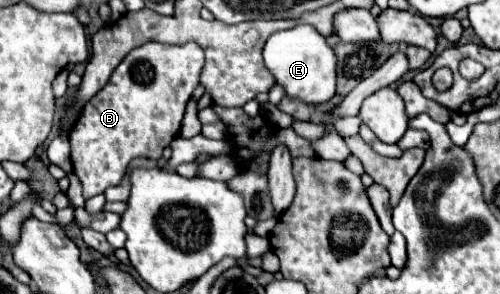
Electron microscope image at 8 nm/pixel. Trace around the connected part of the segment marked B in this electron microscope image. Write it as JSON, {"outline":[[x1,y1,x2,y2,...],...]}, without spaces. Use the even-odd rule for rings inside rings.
{"outline":[[144,43,142,47,136,47,122,59,122,63,114,69,106,87,88,101,84,113,68,133,72,145,72,165,74,173,82,183,84,199,100,195,108,187,118,185,128,169,128,163,134,157,150,157,150,159,162,157,164,147,168,147,170,141,180,133,184,109,194,89,200,83,198,79,202,67,204,67,204,51,196,43,186,45]]}

